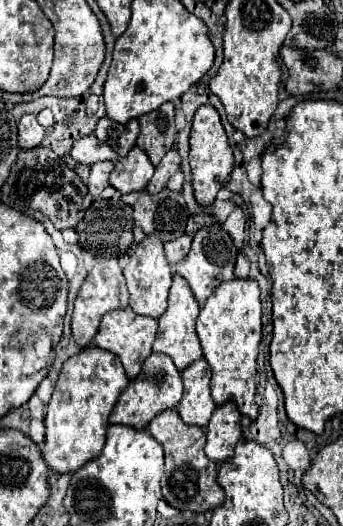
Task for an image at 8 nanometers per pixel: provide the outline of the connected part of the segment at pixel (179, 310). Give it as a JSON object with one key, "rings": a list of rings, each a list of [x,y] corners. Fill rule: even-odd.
{"rings":[[[174,275],[172,287],[170,287],[168,309],[166,309],[166,313],[158,319],[158,335],[156,335],[156,341],[154,341],[154,351],[168,355],[180,371],[186,369],[190,363],[194,363],[194,361],[198,361],[198,359],[202,357],[202,347],[200,347],[196,329],[194,329],[198,311],[200,311],[200,305],[198,305],[198,301],[196,301],[196,297],[192,295],[192,291],[190,291],[186,279],[180,277],[180,275]]]}

